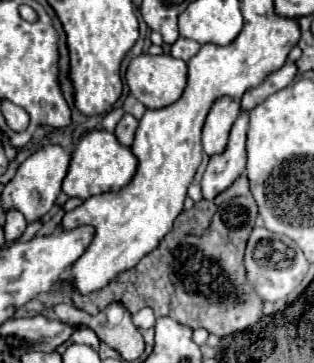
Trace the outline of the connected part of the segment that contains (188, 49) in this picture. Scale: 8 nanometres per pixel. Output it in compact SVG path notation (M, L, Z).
M178 38L178 40L172 44L172 56L174 56L174 58L180 58L180 60L184 60L184 62L188 62L198 50L200 50L200 44L194 42L194 40L186 40L186 38Z

